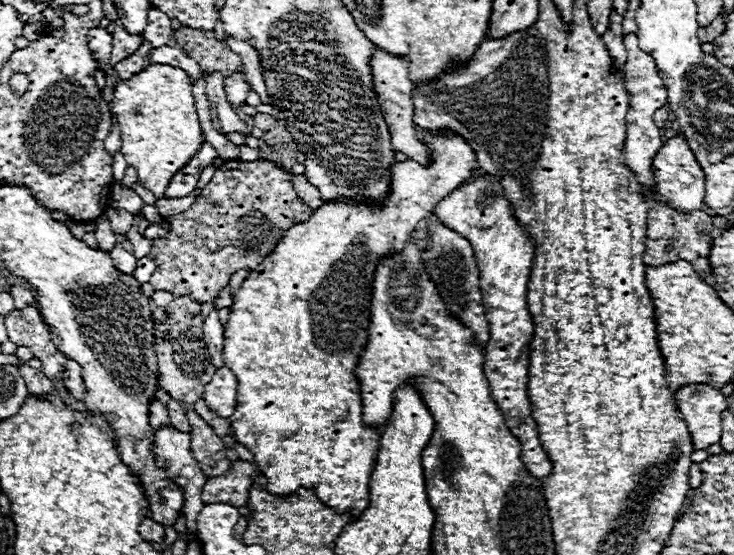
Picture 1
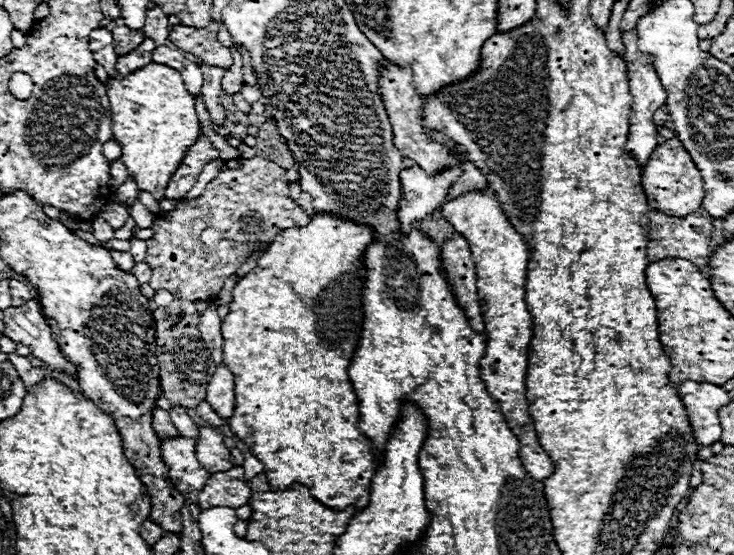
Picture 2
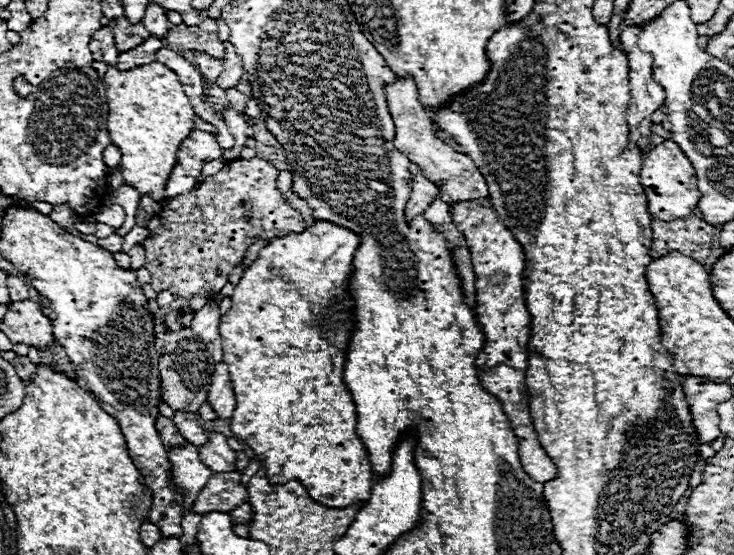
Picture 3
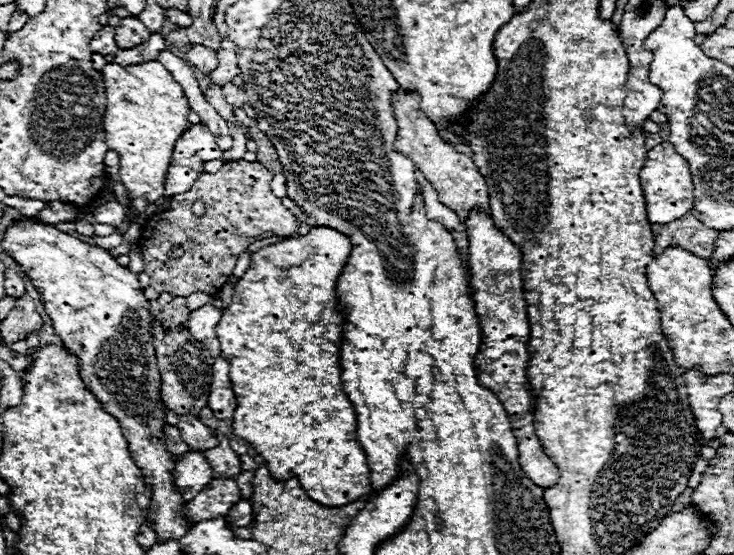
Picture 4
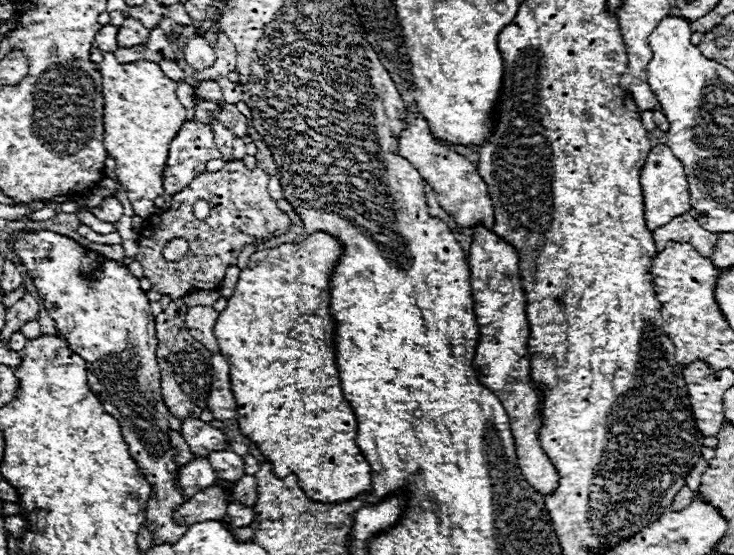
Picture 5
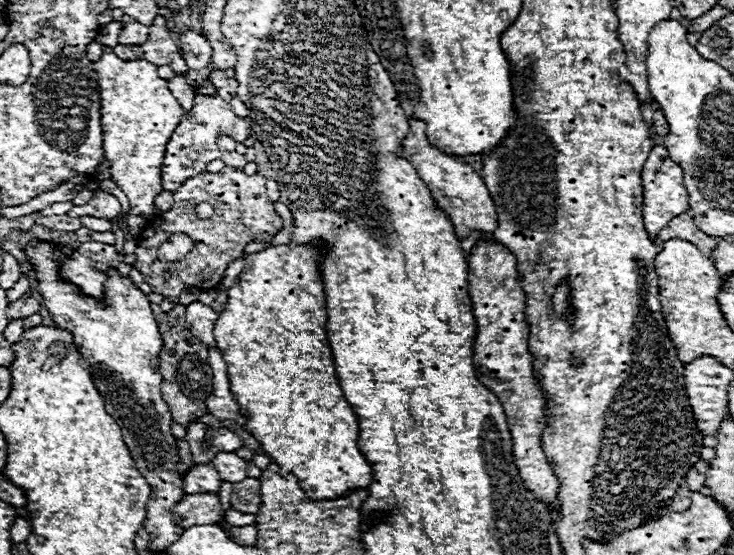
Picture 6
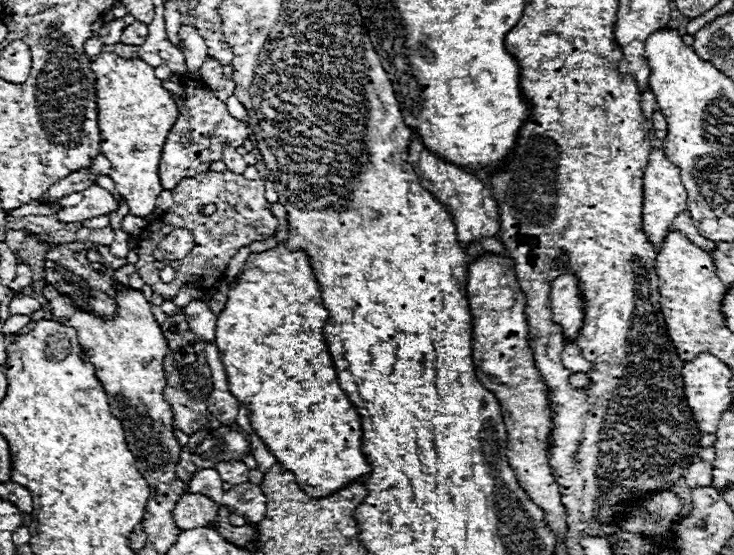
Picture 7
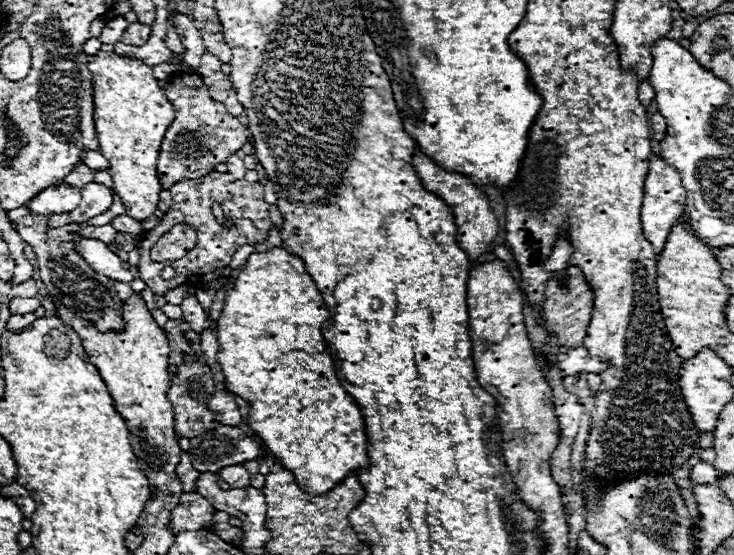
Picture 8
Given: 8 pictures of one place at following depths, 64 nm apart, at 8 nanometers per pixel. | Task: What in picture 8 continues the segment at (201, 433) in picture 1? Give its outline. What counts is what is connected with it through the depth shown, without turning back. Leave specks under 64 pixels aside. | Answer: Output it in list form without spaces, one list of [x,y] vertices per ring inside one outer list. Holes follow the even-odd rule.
[[[242,464],[226,466],[226,468],[222,468],[218,474],[220,474],[220,478],[222,478],[224,482],[230,484],[230,488],[250,486],[250,474],[248,474],[248,470],[246,470]]]

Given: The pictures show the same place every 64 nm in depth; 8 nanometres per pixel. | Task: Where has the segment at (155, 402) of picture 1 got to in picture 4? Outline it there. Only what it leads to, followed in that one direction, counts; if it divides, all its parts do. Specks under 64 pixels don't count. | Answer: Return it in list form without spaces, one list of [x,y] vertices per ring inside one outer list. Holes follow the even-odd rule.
[[[164,424],[164,438],[166,438],[166,446],[168,446],[168,452],[172,454],[172,456],[180,456],[182,452],[188,452],[190,448],[188,448],[188,444],[182,440],[182,436],[180,436],[180,432],[178,432],[178,428],[176,426],[172,426],[172,424]]]

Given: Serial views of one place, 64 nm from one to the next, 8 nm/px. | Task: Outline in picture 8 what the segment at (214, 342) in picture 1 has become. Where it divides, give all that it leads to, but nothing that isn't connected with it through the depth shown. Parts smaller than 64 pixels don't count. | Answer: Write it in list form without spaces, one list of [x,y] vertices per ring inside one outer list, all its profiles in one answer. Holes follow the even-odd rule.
[[[188,294],[182,302],[182,316],[192,326],[192,330],[196,330],[196,334],[216,328],[216,324],[212,324],[212,320],[206,316],[206,310],[202,308],[202,304],[192,294]]]

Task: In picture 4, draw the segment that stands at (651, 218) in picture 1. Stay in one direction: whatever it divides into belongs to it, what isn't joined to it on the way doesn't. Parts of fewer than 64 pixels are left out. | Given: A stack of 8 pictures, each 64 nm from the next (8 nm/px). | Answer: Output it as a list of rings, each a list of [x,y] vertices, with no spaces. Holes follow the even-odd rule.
[[[686,214],[684,218],[678,218],[668,224],[652,224],[654,234],[654,256],[660,256],[668,246],[680,246],[698,258],[710,260],[714,252],[714,242],[718,236],[718,230],[706,228],[698,218],[692,214]]]

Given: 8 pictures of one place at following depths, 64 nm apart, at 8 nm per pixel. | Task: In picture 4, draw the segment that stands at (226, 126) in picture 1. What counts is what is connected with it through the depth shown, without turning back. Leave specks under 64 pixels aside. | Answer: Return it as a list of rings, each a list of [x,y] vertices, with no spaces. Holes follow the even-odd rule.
[[[192,46],[188,50],[188,62],[198,68],[200,72],[204,74],[210,74],[218,68],[218,58],[216,58],[216,52],[204,48],[204,46]]]

